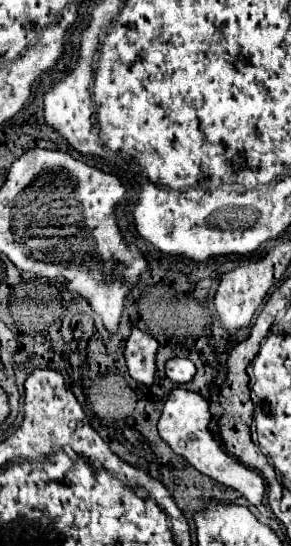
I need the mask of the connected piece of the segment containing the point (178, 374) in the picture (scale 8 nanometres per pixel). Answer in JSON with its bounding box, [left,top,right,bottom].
[166,358,196,384]

